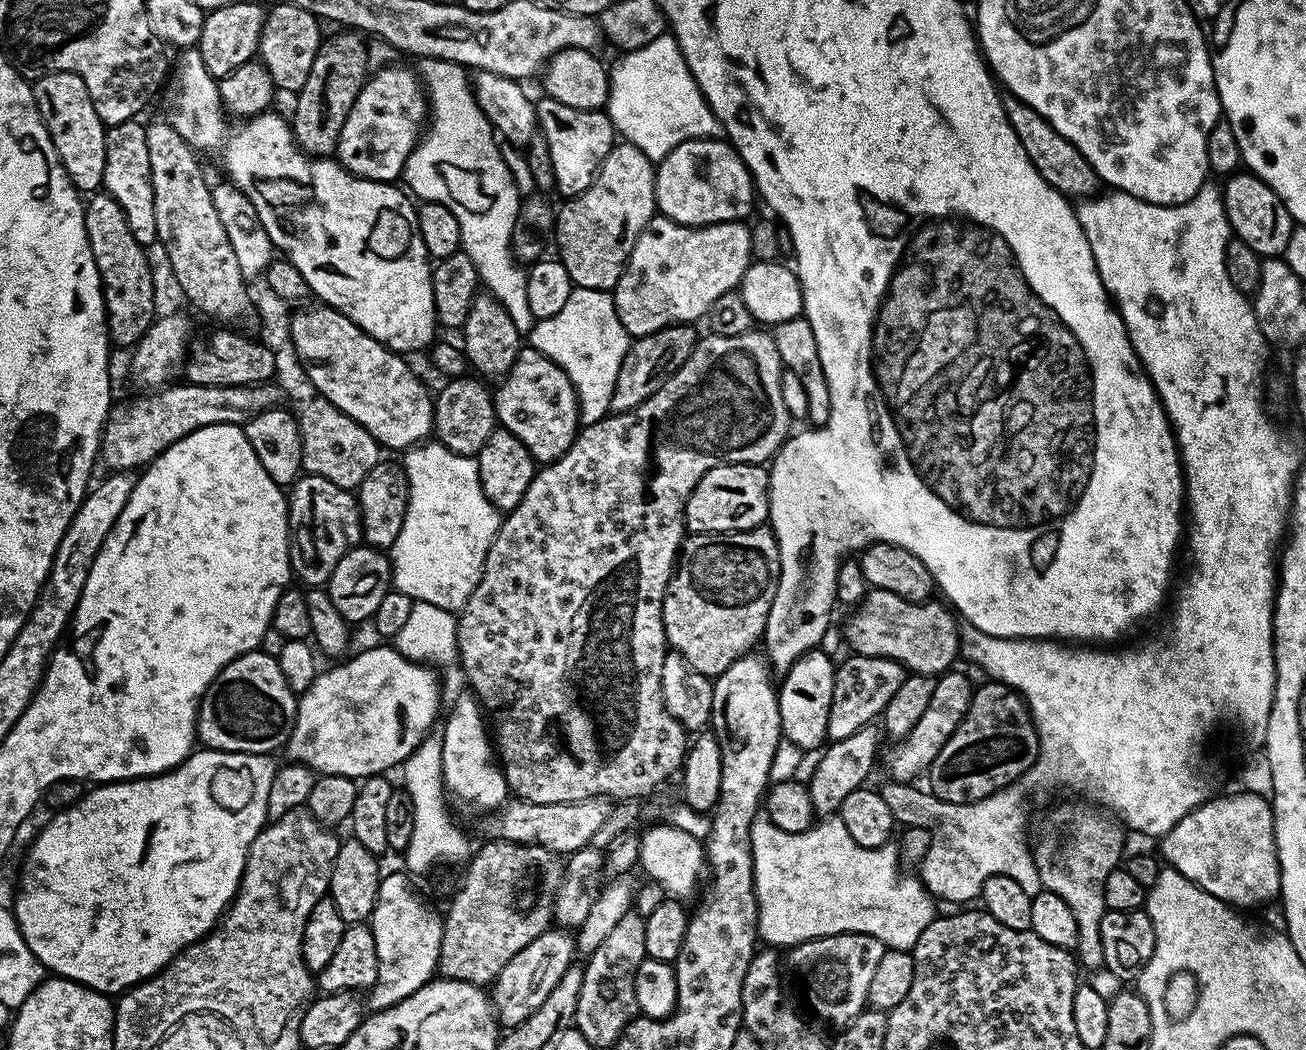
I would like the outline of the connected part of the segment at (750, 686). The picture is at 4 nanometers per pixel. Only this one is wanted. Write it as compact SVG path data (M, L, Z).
M749 654L738 658L730 666L730 670L726 670L722 675L715 677L713 683L713 708L710 721L711 731L716 733L718 738L718 746L722 750L722 786L720 787L720 794L726 794L726 800L752 800L748 794L756 794L758 790L763 790L767 793L770 787L770 766L774 766L774 754L778 750L782 739L782 733L780 730L780 697L778 695L777 685L772 685L773 673L770 671L769 665L766 663L763 655L756 656L757 654Z

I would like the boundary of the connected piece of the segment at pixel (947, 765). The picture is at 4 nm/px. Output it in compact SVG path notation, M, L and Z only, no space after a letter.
M984 682L972 693L972 701L954 734L942 746L926 773L933 796L946 804L978 802L1029 772L1040 753L1036 724L1024 697L999 682Z

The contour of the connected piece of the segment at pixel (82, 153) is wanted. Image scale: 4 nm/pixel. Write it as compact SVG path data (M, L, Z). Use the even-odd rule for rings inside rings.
M55 72L35 77L32 93L70 182L81 194L95 193L104 183L106 125L98 118L98 110L94 110L86 82L82 82L82 78L73 72Z

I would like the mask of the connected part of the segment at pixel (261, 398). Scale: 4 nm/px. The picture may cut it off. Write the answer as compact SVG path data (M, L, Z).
M176 382L144 395L148 396L140 396L129 404L117 403L104 421L98 456L112 472L127 472L151 464L171 444L202 426L249 424L258 418L258 414L281 407L283 400L280 399L284 392L276 382L246 386L206 386Z

